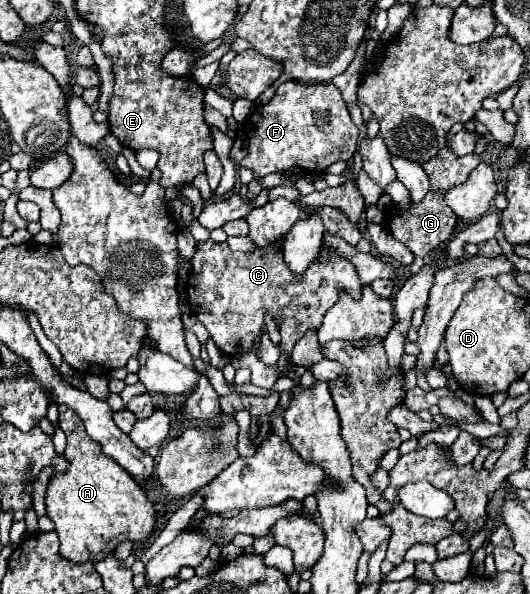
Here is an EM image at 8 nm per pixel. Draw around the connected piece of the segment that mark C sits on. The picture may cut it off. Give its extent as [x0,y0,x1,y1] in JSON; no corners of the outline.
[188,240,362,358]

